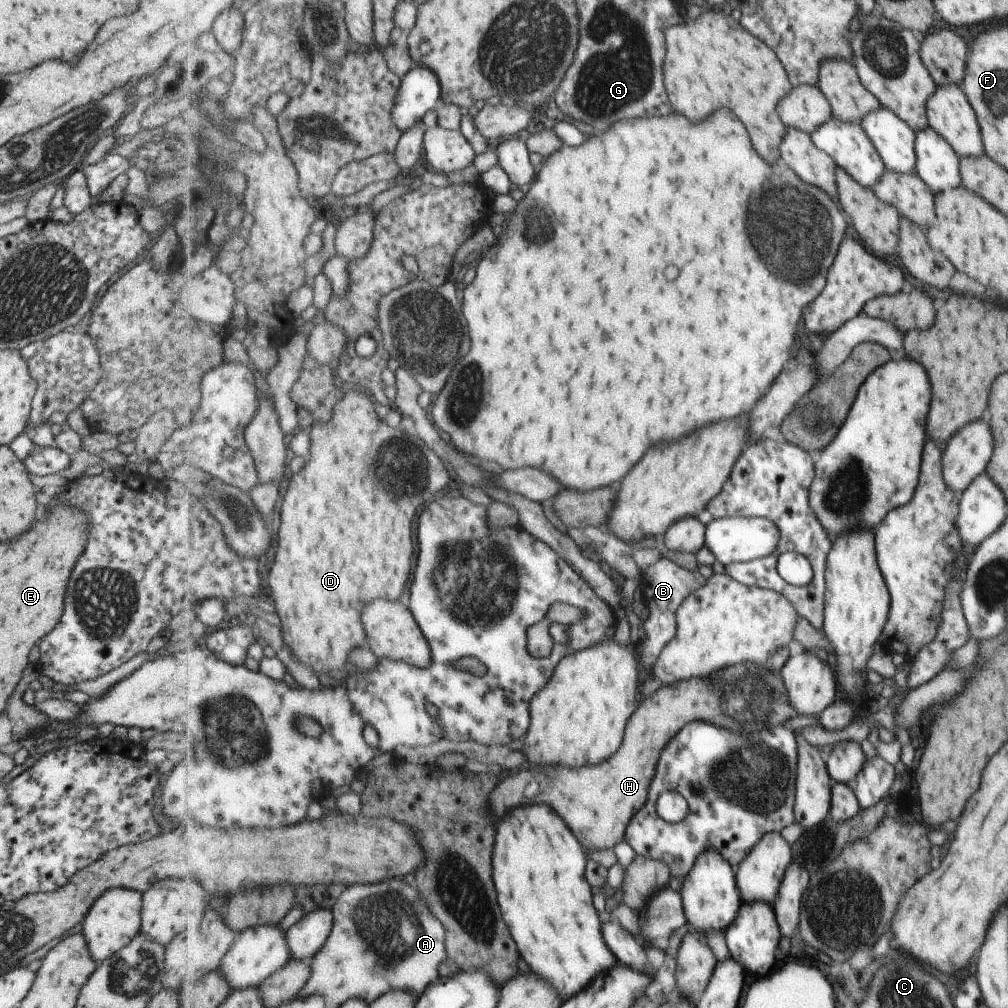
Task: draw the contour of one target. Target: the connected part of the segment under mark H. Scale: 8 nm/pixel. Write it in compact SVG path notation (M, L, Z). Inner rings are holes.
M753 662L717 670L709 679L695 678L671 686L662 685L639 704L638 711L627 724L622 747L609 760L579 770L557 764L531 767L531 770L529 766L521 768L518 774L504 779L491 792L489 806L503 816L519 804L551 804L591 852L614 849L624 840L631 819L646 806L663 751L687 724L705 719L721 726L727 724L727 730L732 732L752 732L785 724L798 716L787 698L787 686L781 673Z

